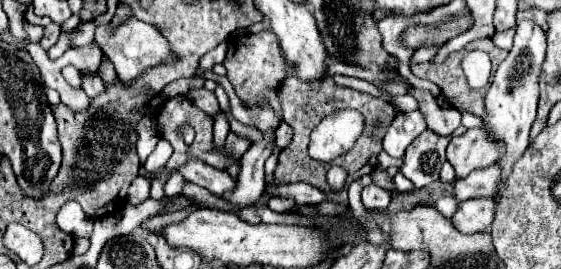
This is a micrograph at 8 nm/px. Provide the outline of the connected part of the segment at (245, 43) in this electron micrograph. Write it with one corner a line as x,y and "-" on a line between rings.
259,32
259,34
243,34
235,40
229,40
229,50
225,56
225,68
227,78
233,84
237,96
245,104
257,104
267,102
273,108
277,108
277,114
281,118
281,102
279,102
279,86
287,78
285,64
283,64
283,52
279,48
277,36
273,32

